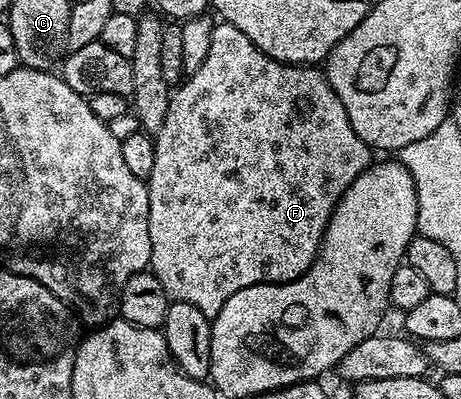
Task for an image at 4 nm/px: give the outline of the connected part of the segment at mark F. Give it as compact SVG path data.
M223 22L217 23L210 34L210 50L206 53L206 62L202 62L202 66L198 66L198 70L191 73L169 95L166 122L162 122L162 130L154 134L154 139L154 170L150 170L146 181L150 202L148 225L152 243L150 271L156 275L158 282L162 282L162 290L166 290L168 297L190 302L190 306L198 306L198 310L202 310L209 317L216 316L218 310L226 306L226 298L230 298L230 294L238 294L238 290L246 286L271 286L285 284L287 280L297 280L316 260L336 203L340 201L350 182L354 182L354 178L367 170L374 160L373 149L366 142L362 142L358 134L354 134L354 126L350 126L350 118L338 94L334 94L334 90L328 85L328 77L319 67L278 62L262 54L262 50L258 50L258 46L254 46L254 42L250 42L250 38L246 38L246 34L238 30L238 26Z

